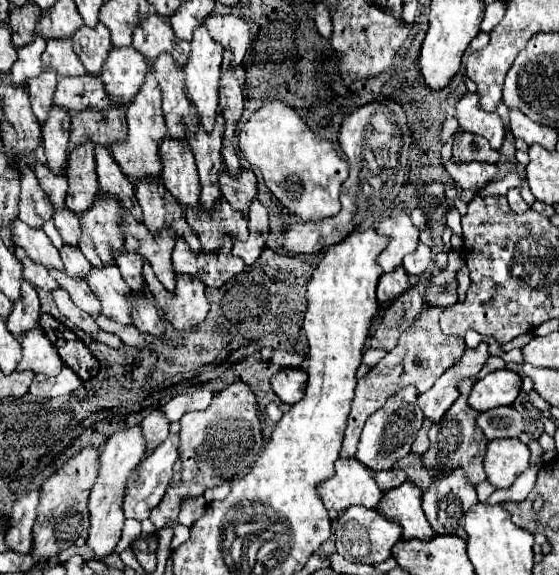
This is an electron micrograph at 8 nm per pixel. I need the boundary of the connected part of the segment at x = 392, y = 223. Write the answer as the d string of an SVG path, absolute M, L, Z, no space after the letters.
M404 212L392 214L390 218L382 220L376 230L378 230L378 234L388 238L388 246L376 258L376 262L380 264L380 268L384 272L396 270L396 266L402 264L402 258L406 254L416 252L418 230L412 226L408 214L404 214Z

